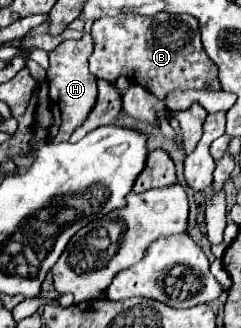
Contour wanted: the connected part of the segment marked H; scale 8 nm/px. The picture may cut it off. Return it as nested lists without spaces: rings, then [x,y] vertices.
[[[86,32],[80,40],[64,40],[56,50],[50,52],[48,66],[48,84],[50,84],[50,106],[54,112],[54,126],[48,132],[48,142],[66,142],[76,126],[80,126],[88,112],[96,102],[96,82],[88,70],[88,56],[94,50],[94,42],[90,32]]]

